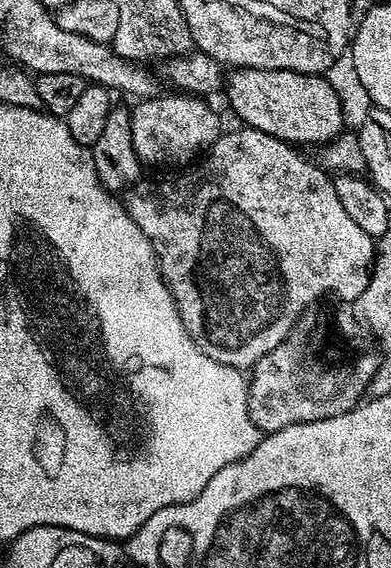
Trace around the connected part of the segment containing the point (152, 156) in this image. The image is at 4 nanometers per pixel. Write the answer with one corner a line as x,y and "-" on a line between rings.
160,94
134,105
131,113
133,150
137,150
139,159
144,165
187,163
190,165
196,157
206,153
221,135
219,116
207,105
210,103
206,99
190,94
171,95
175,96

